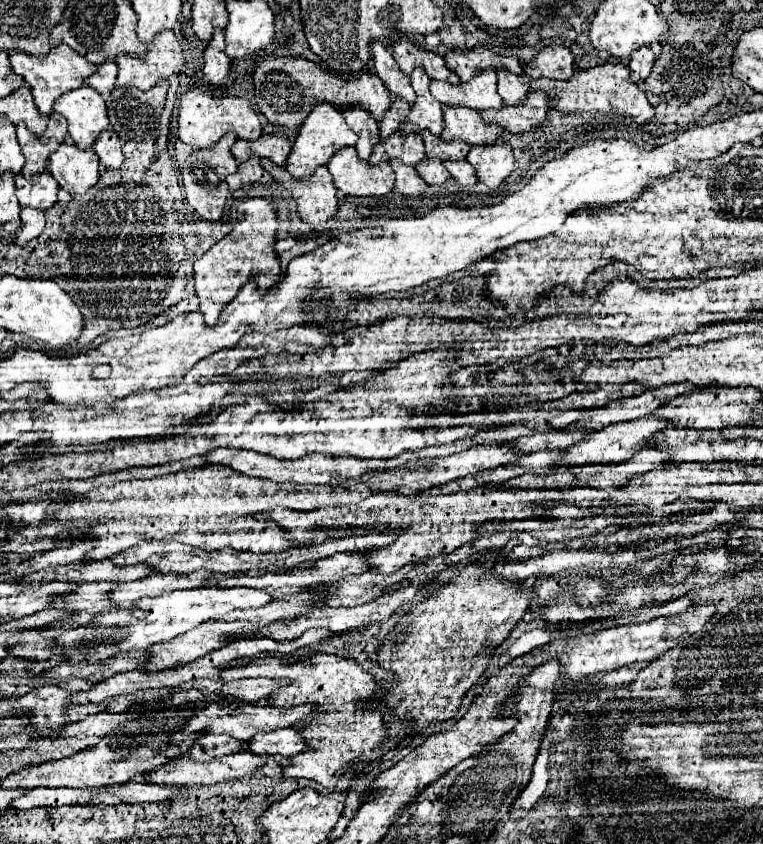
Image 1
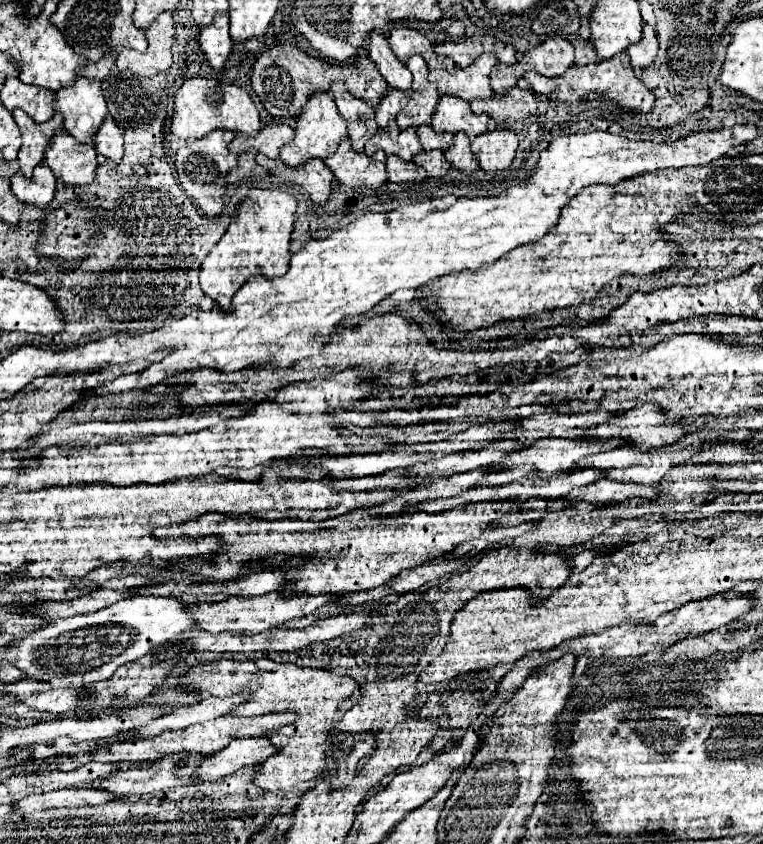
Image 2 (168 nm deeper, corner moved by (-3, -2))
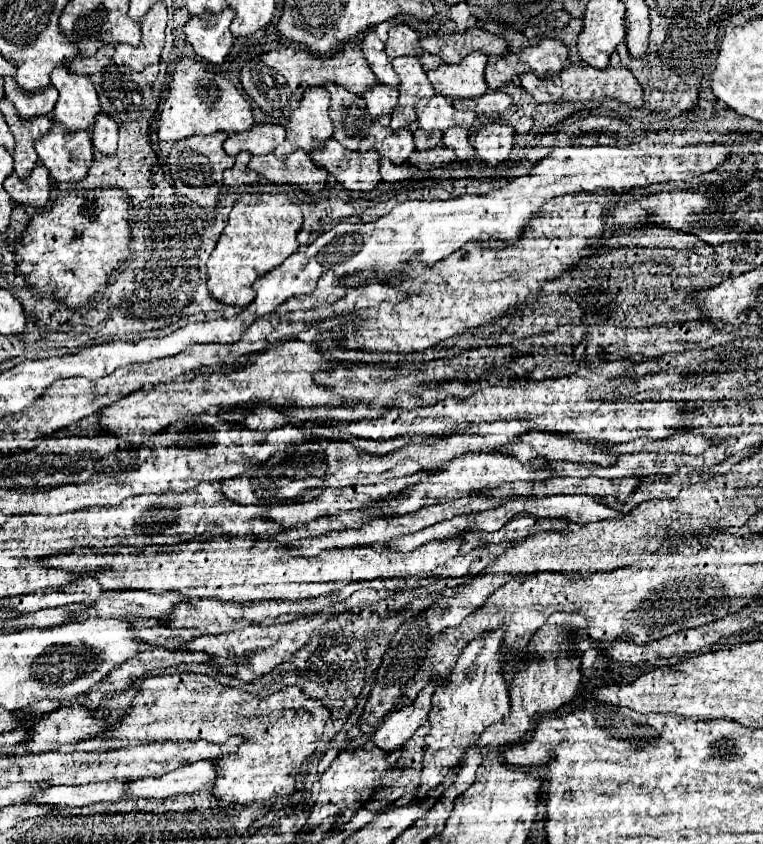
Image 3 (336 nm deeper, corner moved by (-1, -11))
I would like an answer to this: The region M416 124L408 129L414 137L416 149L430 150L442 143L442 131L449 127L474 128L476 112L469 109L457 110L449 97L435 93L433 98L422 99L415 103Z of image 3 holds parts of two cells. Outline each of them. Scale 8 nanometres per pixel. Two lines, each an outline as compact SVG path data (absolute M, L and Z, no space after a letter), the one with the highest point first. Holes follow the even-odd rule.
M435 93L433 98L422 99L415 103L416 124L423 131L446 131L449 127L474 128L476 112L469 109L457 110L449 97Z
M418 124L409 125L408 129L414 137L416 149L430 150L442 143L442 131L423 131Z

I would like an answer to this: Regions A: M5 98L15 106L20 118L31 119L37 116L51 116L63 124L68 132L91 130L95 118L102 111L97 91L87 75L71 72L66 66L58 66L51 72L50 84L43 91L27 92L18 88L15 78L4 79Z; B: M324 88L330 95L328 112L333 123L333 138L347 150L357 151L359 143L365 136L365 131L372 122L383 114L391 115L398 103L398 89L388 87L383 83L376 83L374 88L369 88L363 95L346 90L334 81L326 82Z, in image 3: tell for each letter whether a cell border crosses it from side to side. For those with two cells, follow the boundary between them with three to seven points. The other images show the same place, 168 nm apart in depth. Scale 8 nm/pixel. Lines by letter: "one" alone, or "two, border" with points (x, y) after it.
A: two, border (50, 83), (57, 92), (57, 99), (51, 115)
B: two, border (363, 95), (367, 112), (374, 119)

